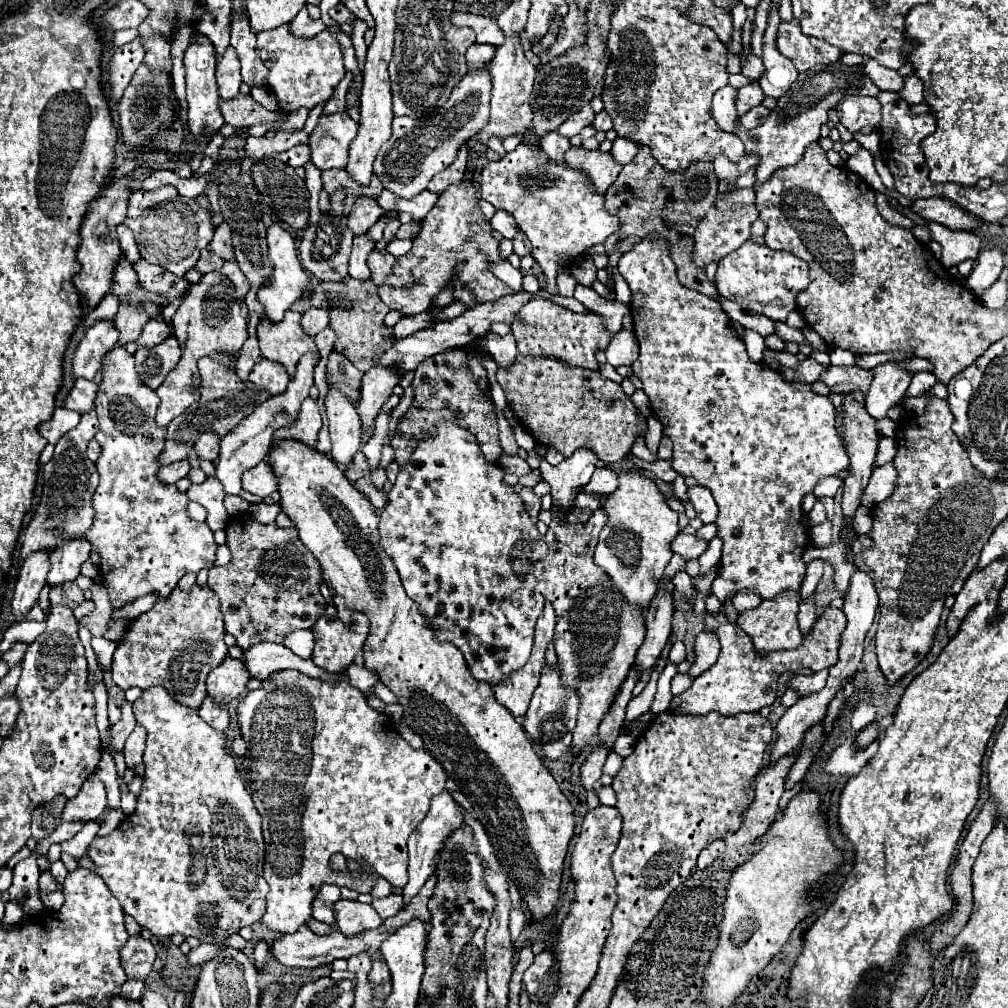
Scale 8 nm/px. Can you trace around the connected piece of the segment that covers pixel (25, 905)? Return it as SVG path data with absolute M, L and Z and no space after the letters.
M30 854L26 860L22 860L14 866L14 882L8 888L8 894L10 894L12 902L22 906L24 922L44 910L44 904L38 894L40 892L38 890L38 876L40 876L38 858L42 858L42 856L44 854Z

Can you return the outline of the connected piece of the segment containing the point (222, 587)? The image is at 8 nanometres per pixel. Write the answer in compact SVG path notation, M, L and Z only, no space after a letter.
M244 514L234 516L226 528L226 544L232 550L232 562L228 566L212 568L208 574L208 588L220 598L220 610L224 614L226 632L236 638L240 650L248 650L260 642L284 644L288 632L298 628L312 628L316 620L326 612L326 600L320 594L320 574L316 558L304 548L296 528L278 528L272 524L260 524Z

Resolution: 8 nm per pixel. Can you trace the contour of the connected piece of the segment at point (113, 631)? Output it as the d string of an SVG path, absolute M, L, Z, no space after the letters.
M110 620L110 630L104 636L120 642L124 638L124 632L128 630L128 626L130 626L130 620Z

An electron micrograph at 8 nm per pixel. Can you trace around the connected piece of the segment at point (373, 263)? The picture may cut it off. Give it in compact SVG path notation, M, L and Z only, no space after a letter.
M372 252L368 256L368 268L372 272L372 282L376 286L382 286L386 282L386 278L392 274L394 262L396 258L390 252Z

